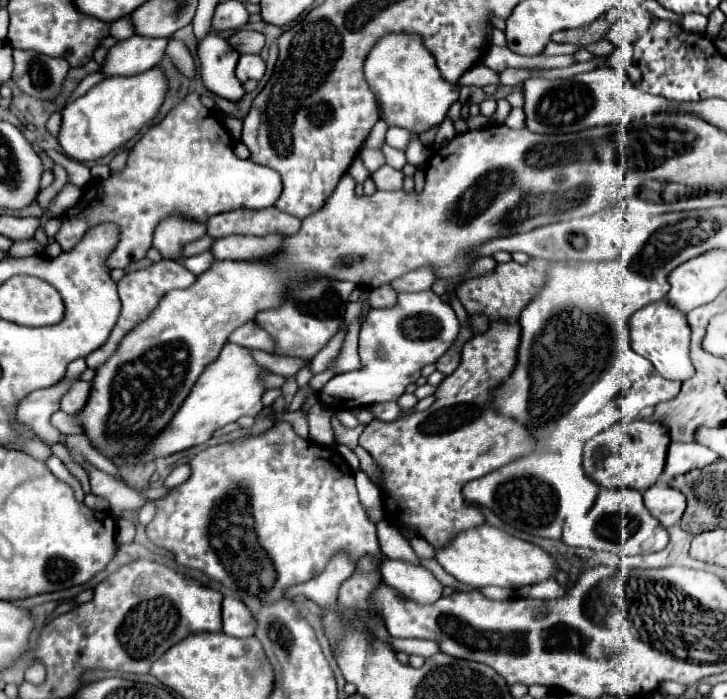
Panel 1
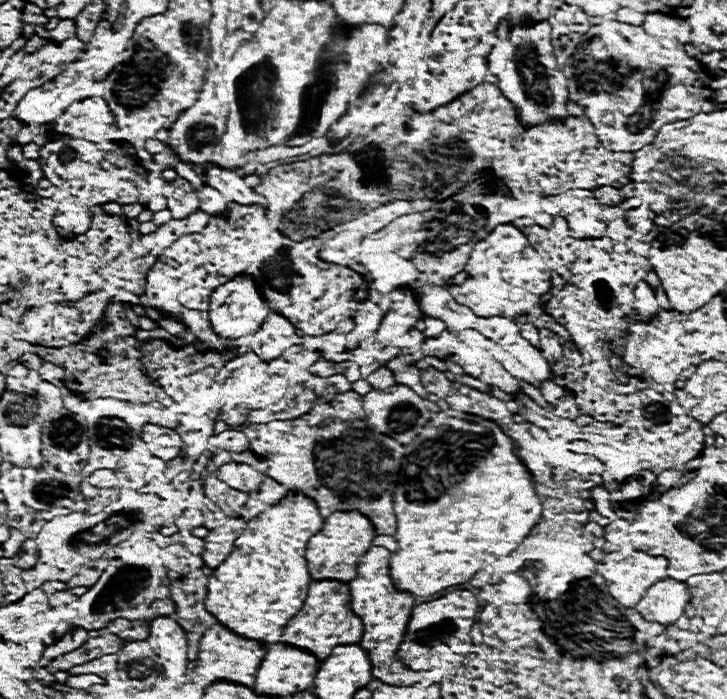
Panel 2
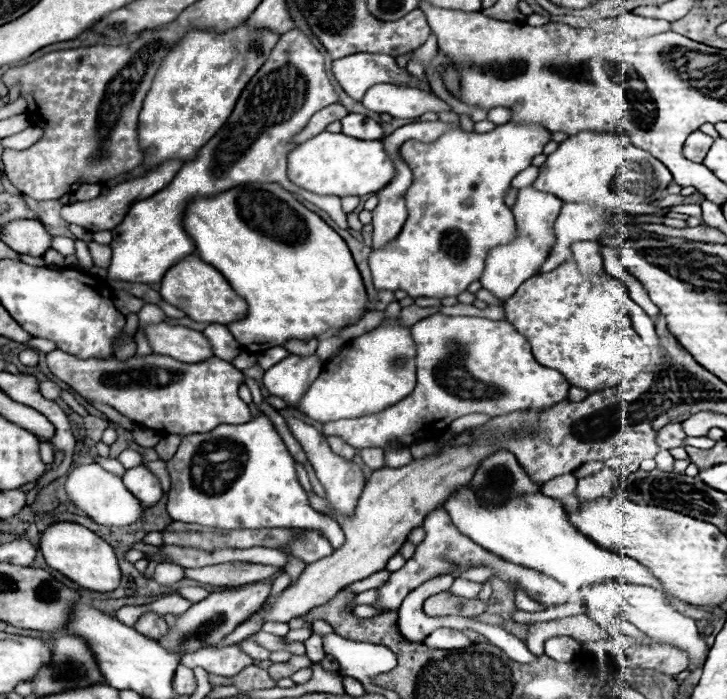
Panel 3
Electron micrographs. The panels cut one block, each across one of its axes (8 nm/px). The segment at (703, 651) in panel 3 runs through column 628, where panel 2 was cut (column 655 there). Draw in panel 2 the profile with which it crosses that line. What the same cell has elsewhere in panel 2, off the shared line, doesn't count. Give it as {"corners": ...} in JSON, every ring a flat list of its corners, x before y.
{"corners":[[660,580,656,586,650,586,644,598,636,604,636,610,650,622,662,626,674,624,688,604,688,586,676,580]]}

